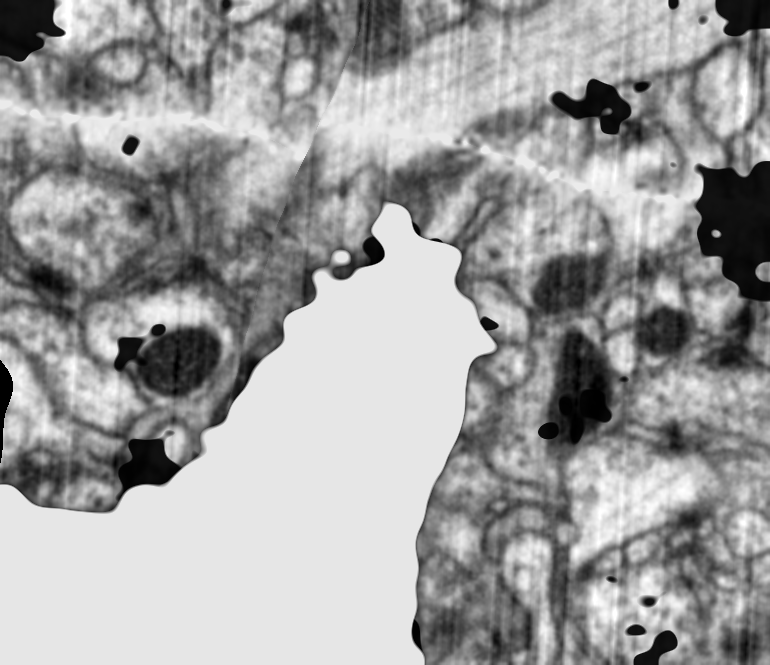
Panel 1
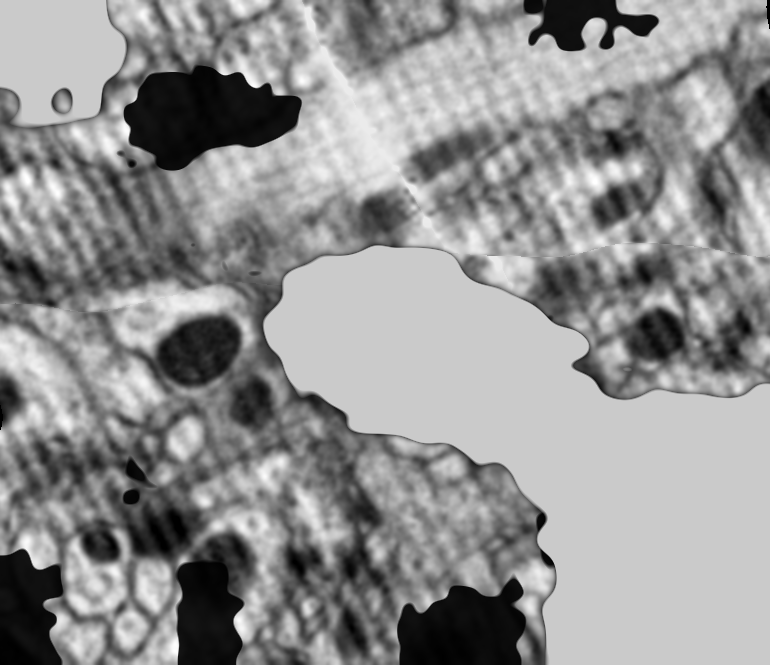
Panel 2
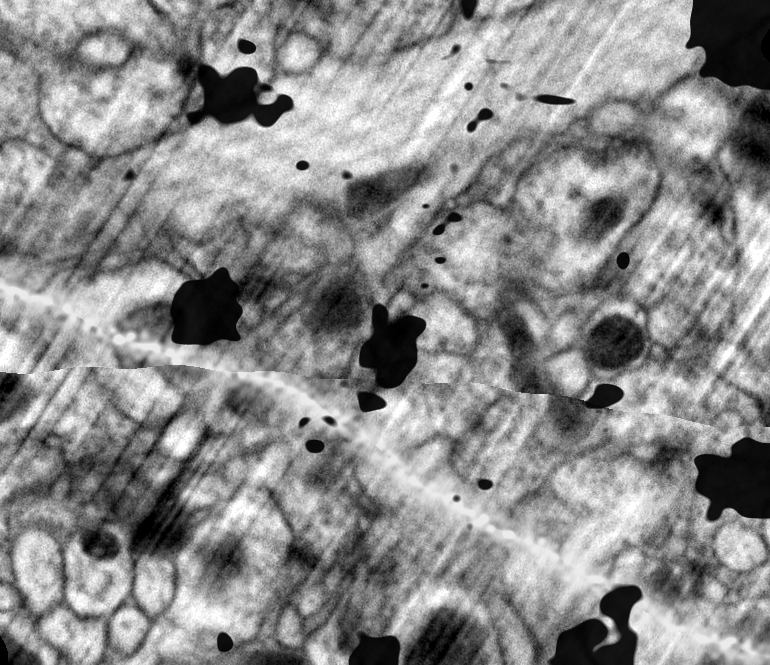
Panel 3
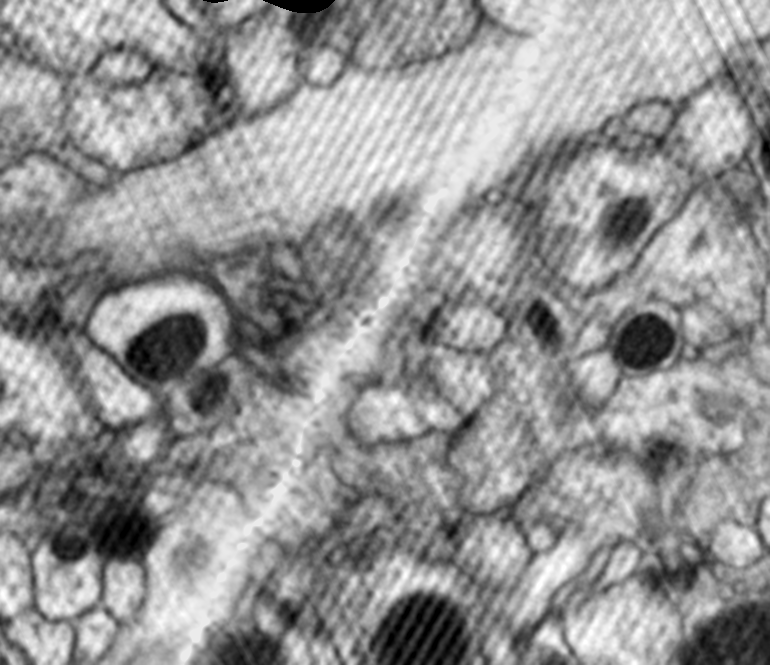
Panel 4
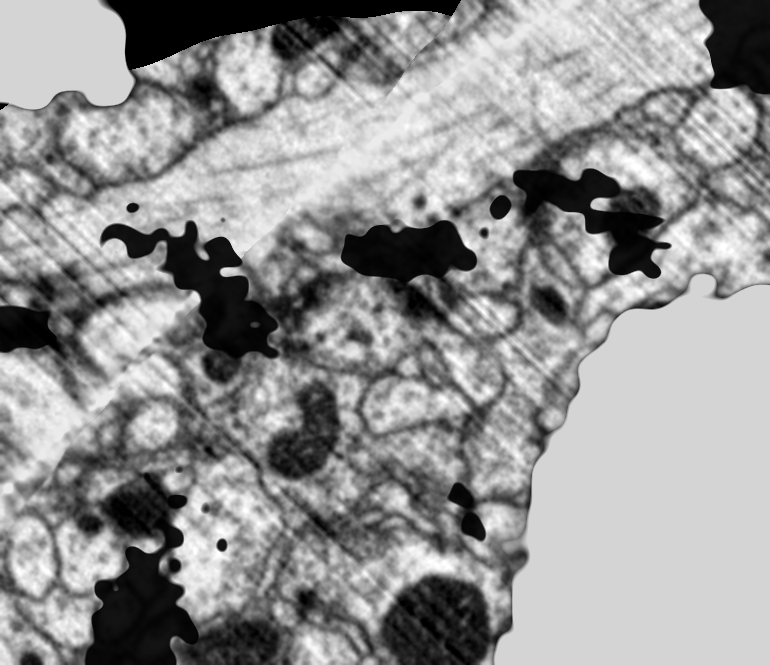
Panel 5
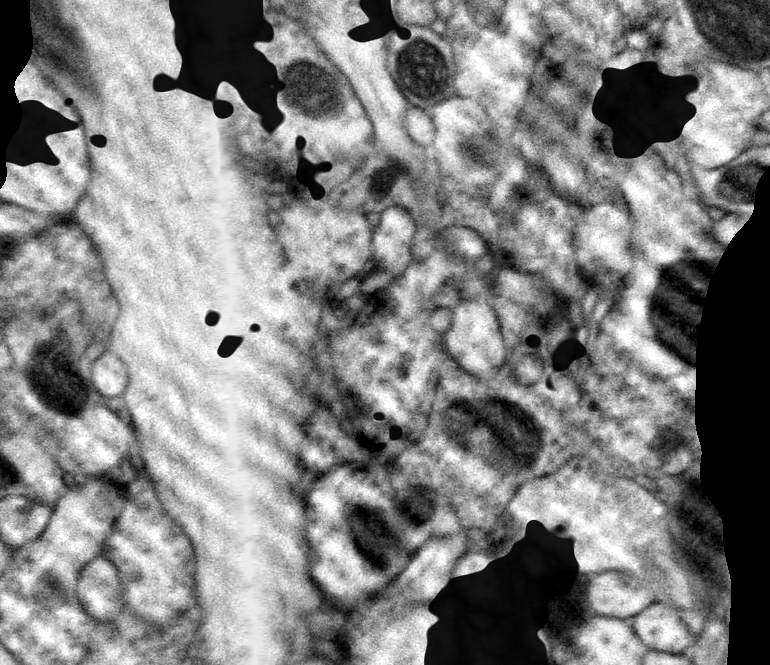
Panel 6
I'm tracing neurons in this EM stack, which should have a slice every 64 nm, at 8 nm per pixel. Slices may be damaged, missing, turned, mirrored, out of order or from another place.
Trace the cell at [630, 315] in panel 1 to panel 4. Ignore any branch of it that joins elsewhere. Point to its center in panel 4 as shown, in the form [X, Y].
[594, 335]

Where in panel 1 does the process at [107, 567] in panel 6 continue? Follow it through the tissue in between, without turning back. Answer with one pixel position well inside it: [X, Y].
[123, 63]

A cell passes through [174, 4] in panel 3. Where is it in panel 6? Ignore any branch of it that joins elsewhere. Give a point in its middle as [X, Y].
[20, 522]

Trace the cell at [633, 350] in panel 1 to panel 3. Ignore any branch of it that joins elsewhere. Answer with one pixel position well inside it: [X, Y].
[569, 371]

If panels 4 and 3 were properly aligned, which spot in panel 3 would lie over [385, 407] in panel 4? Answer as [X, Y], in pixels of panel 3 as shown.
[389, 413]

